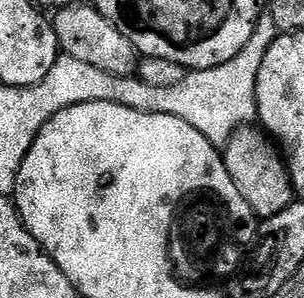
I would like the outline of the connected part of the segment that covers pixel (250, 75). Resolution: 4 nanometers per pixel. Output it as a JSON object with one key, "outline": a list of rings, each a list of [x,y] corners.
{"outline":[[[262,18],[254,25],[252,38],[226,64],[187,71],[184,82],[167,88],[148,86],[142,79],[136,78],[136,110],[180,118],[204,134],[208,142],[225,146],[236,129],[253,125],[257,121],[256,78],[260,74],[264,54],[275,35],[271,21]]]}

